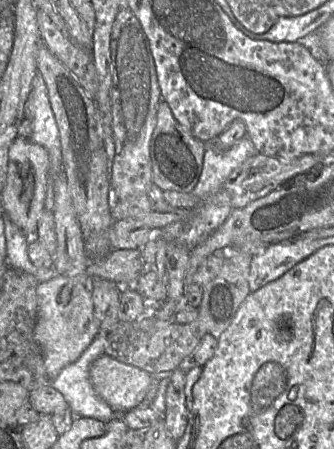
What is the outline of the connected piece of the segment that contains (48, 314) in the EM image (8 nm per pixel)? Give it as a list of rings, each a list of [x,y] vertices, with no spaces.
[[[57,274],[37,287],[38,313],[33,337],[39,345],[49,382],[67,365],[76,361],[91,344],[99,331],[94,315],[91,284]]]

